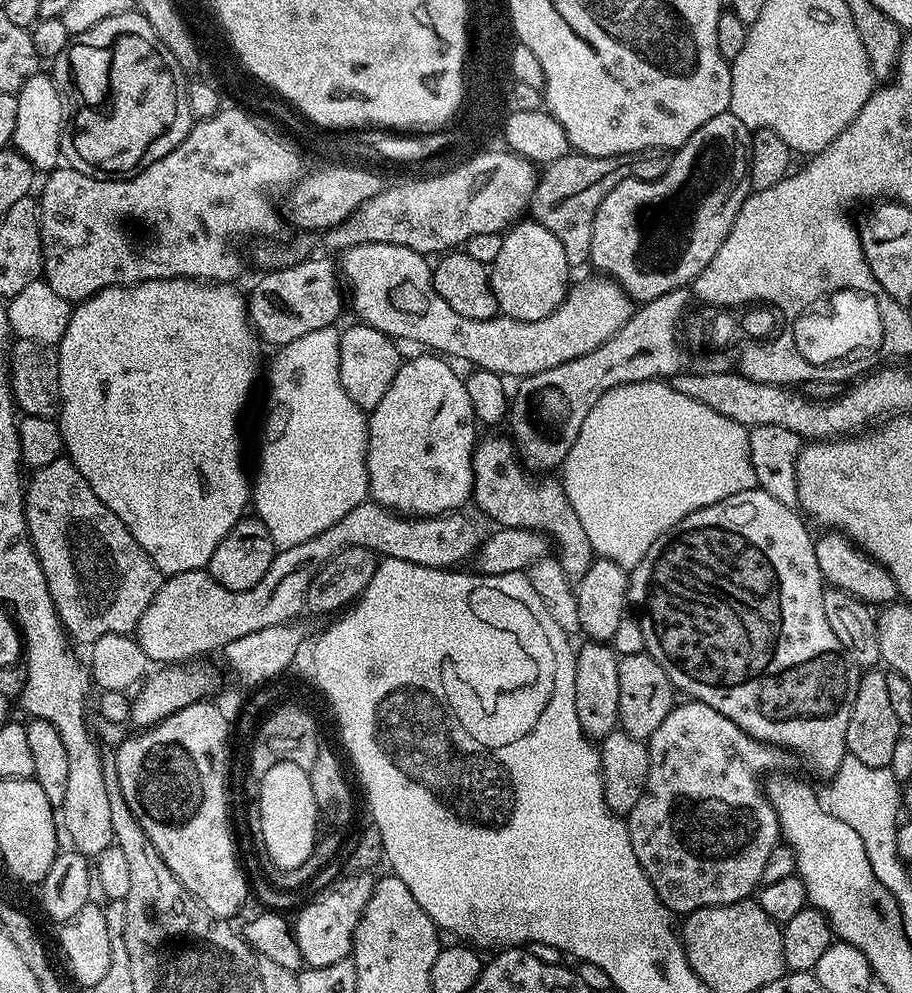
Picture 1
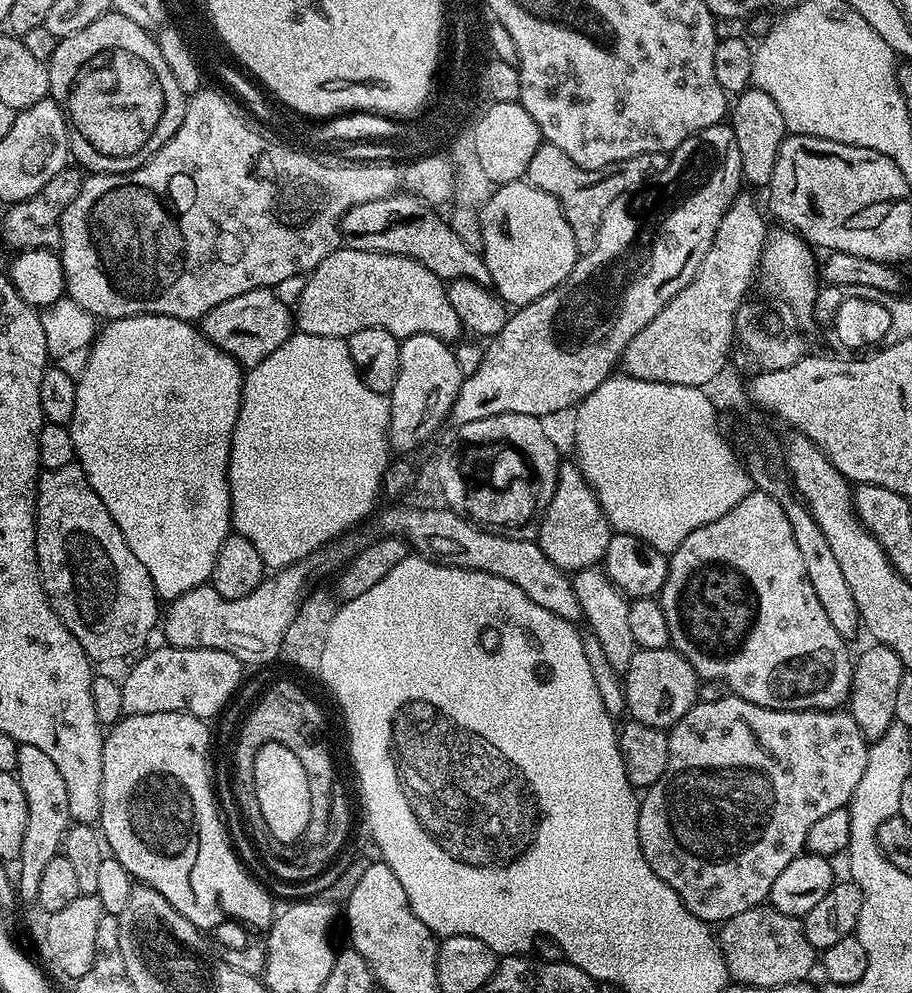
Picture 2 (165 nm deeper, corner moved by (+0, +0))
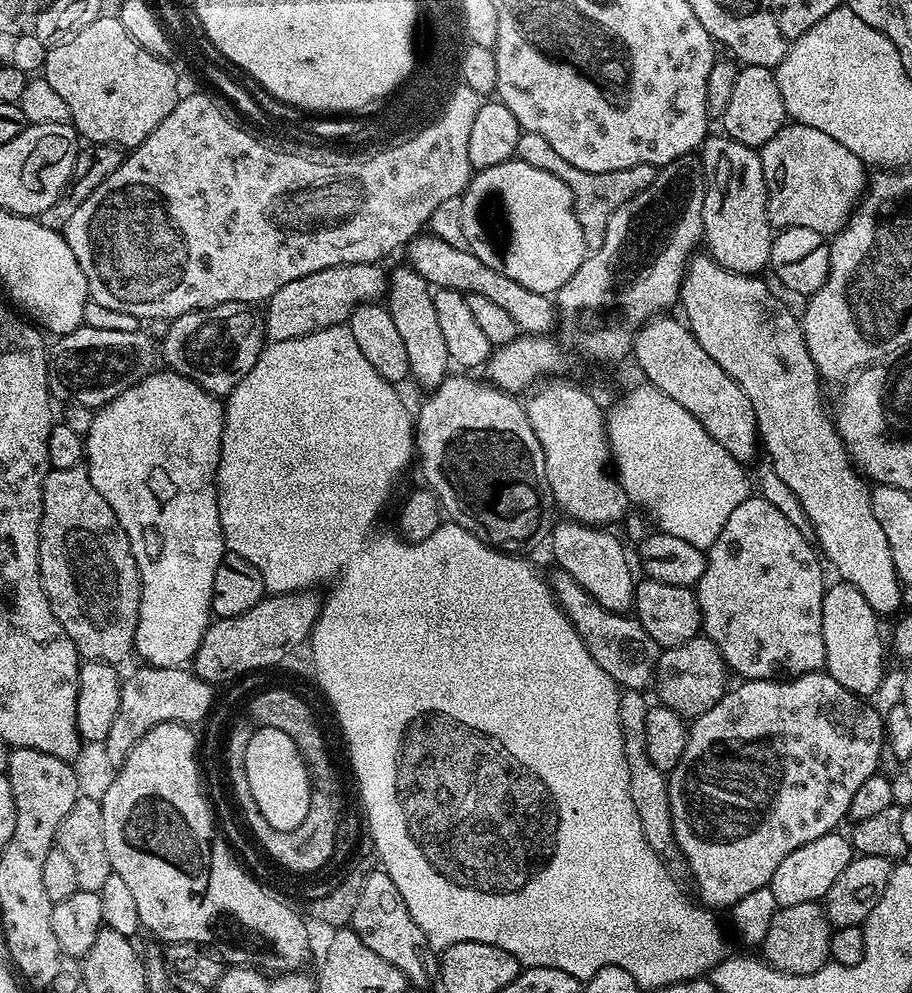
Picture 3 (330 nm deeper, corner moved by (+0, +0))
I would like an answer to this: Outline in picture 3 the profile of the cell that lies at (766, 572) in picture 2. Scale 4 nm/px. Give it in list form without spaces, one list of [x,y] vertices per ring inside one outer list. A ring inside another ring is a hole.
[[[752,494],[735,507],[721,533],[706,550],[706,568],[694,586],[702,632],[714,646],[718,646],[725,665],[744,680],[791,678],[824,668],[826,642],[822,638],[822,602],[826,591],[825,565],[813,541],[809,537],[808,541],[804,534],[777,507],[760,494]]]

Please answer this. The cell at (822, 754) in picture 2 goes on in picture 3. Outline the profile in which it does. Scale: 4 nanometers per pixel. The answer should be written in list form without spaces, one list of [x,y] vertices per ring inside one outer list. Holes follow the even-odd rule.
[[[827,671],[807,672],[791,679],[744,680],[734,688],[725,691],[719,702],[706,710],[706,714],[691,721],[686,750],[682,750],[678,766],[674,766],[672,771],[667,773],[670,818],[676,847],[684,855],[687,871],[692,871],[692,880],[700,891],[699,899],[712,910],[731,909],[732,905],[738,903],[746,894],[753,893],[759,887],[769,887],[774,878],[774,870],[778,870],[778,865],[782,863],[782,858],[786,858],[786,854],[794,854],[798,846],[806,846],[806,842],[814,842],[814,838],[822,838],[822,834],[837,831],[841,827],[839,824],[845,823],[850,801],[858,786],[862,786],[866,778],[877,775],[879,768],[876,767],[880,764],[880,754],[886,750],[885,717],[879,716],[867,699],[856,696],[846,690],[846,686],[834,682],[834,678],[829,676]]]

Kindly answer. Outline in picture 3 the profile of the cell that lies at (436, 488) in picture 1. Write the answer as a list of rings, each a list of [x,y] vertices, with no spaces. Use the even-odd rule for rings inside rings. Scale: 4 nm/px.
[[[410,266],[396,268],[388,276],[386,307],[390,318],[394,318],[394,326],[398,334],[402,334],[402,342],[408,355],[408,371],[411,379],[417,380],[424,390],[436,388],[449,375],[450,361],[442,330],[438,326],[438,313],[434,311],[430,286]]]

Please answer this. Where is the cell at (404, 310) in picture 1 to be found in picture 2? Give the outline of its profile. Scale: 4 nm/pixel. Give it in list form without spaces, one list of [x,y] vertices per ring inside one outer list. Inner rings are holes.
[[[337,246],[330,255],[322,258],[322,262],[304,282],[304,289],[301,290],[296,304],[294,303],[294,324],[299,331],[306,334],[347,338],[358,330],[377,328],[386,330],[398,338],[430,334],[434,338],[449,342],[461,339],[460,319],[450,306],[445,281],[440,280],[438,274],[426,270],[426,266],[422,266],[422,262],[414,258]]]

